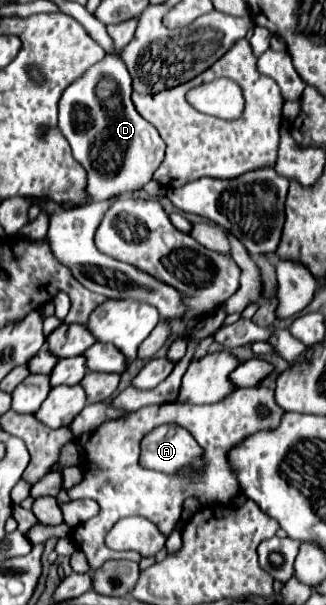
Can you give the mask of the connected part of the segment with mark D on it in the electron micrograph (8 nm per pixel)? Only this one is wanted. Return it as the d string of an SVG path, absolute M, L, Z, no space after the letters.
M107 52L103 60L87 68L81 78L77 78L73 84L65 88L63 98L59 102L57 126L71 144L75 160L87 170L89 202L107 200L119 194L131 194L143 188L151 180L151 174L157 170L165 156L165 142L161 140L159 132L135 110L131 102L131 78L125 64L115 52Z

